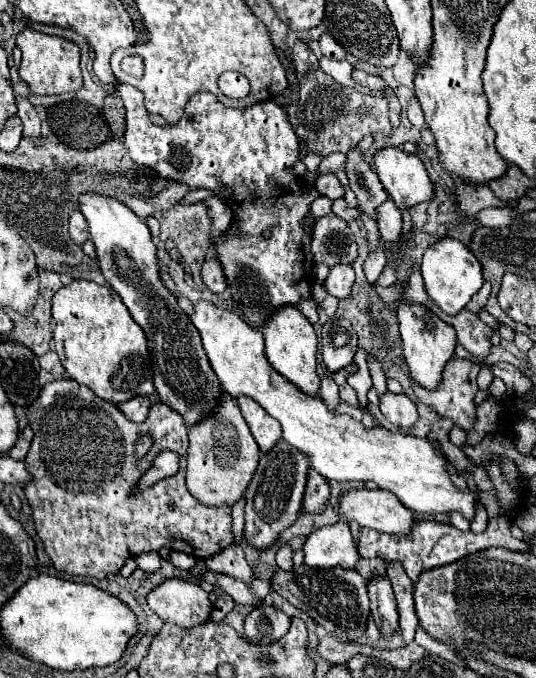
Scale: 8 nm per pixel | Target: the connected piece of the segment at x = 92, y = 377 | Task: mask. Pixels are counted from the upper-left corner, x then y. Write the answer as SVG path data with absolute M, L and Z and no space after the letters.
M71 281L67 287L61 287L53 295L53 321L55 321L55 349L57 355L67 369L69 377L75 379L79 385L89 387L101 399L111 403L123 403L137 395L151 395L155 393L153 387L153 369L147 351L147 339L141 327L131 319L131 313L123 305L121 297L109 285L97 285L93 281Z

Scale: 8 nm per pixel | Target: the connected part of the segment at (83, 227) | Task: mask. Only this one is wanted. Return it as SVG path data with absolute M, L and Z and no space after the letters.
M75 209L75 211L71 213L71 219L69 219L69 235L71 235L71 239L73 239L79 247L83 247L83 243L89 239L87 221L85 221L85 217L83 217L83 213L81 213L79 209Z

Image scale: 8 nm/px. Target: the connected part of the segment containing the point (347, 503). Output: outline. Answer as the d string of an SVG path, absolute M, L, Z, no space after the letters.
M357 489L341 495L339 519L347 523L357 521L361 527L389 535L409 535L415 523L413 511L385 489Z

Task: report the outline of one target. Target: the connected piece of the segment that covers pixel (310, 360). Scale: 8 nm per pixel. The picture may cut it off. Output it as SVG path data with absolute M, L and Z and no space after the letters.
M281 307L277 315L265 323L261 333L265 337L265 355L271 367L275 367L279 375L291 381L299 391L317 395L321 383L317 375L317 335L307 317L297 307Z

